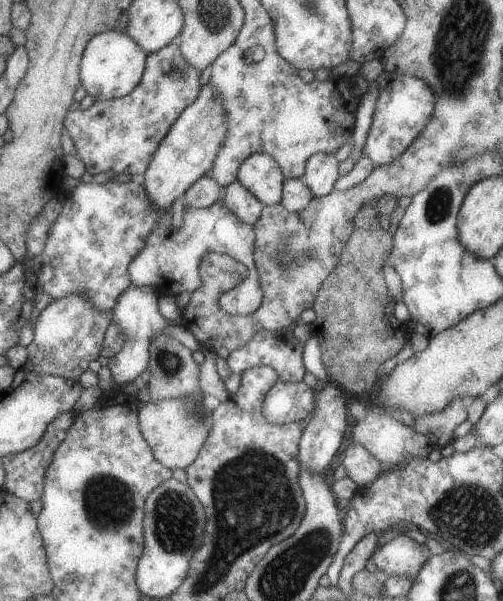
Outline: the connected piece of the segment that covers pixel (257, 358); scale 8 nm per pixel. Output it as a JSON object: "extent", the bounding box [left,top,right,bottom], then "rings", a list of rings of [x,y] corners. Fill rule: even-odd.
{"extent":[226,331,307,395],"rings":[[[272,331],[259,332],[253,339],[250,339],[248,344],[245,344],[241,349],[230,352],[226,362],[232,374],[226,379],[228,390],[232,395],[235,395],[242,386],[243,376],[245,372],[254,367],[271,366],[278,371],[280,380],[285,383],[297,383],[305,380],[307,368],[303,357],[304,345],[300,341],[290,344],[282,334]]]}

